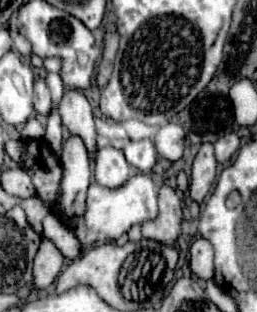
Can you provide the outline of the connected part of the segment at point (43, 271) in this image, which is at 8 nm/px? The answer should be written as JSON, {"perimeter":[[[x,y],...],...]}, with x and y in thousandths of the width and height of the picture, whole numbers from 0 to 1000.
{"perimeter":[[[167,756],[152,808],[136,821],[136,853],[128,853],[136,923],[191,923],[214,904],[214,891],[237,878],[245,840],[253,840],[253,827],[222,801],[214,776]]]}

